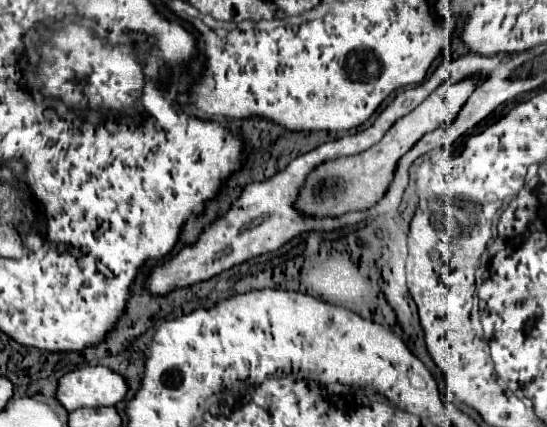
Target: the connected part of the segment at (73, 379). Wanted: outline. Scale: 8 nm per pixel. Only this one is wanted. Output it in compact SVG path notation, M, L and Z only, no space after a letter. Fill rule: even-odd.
M78 368L64 374L58 382L56 400L68 410L114 406L128 392L126 380L110 368Z

